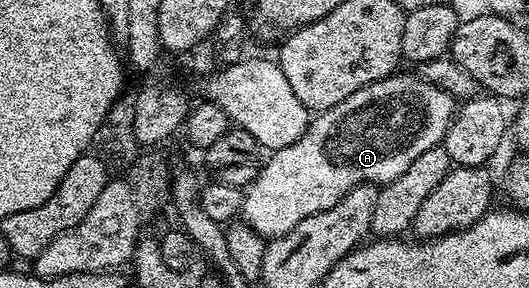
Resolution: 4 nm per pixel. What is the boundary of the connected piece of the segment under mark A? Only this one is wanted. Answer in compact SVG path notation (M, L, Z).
M394 73L385 79L375 81L339 101L331 109L314 114L309 120L309 128L291 145L272 152L258 170L253 183L244 188L241 215L255 233L266 240L277 239L281 235L291 233L299 221L307 221L307 217L315 217L315 213L323 213L323 209L331 209L351 189L361 183L384 185L395 181L403 173L407 173L407 165L415 161L427 149L438 146L444 140L449 124L454 122L453 96L447 94L422 79L416 73L401 75Z

